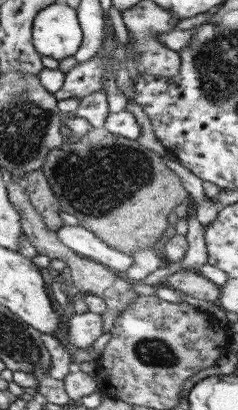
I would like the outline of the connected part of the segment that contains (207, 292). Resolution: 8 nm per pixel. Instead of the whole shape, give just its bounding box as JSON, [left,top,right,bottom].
[164,269,221,302]

